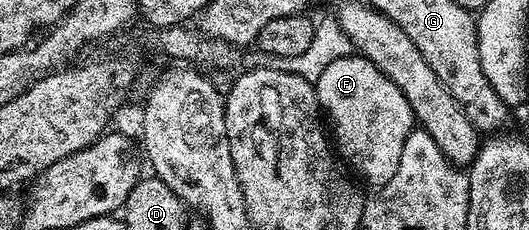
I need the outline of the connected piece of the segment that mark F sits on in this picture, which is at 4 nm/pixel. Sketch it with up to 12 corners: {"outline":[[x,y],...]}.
{"outline":[[351,54],[316,91],[337,155],[373,186],[400,166],[414,111]]}

